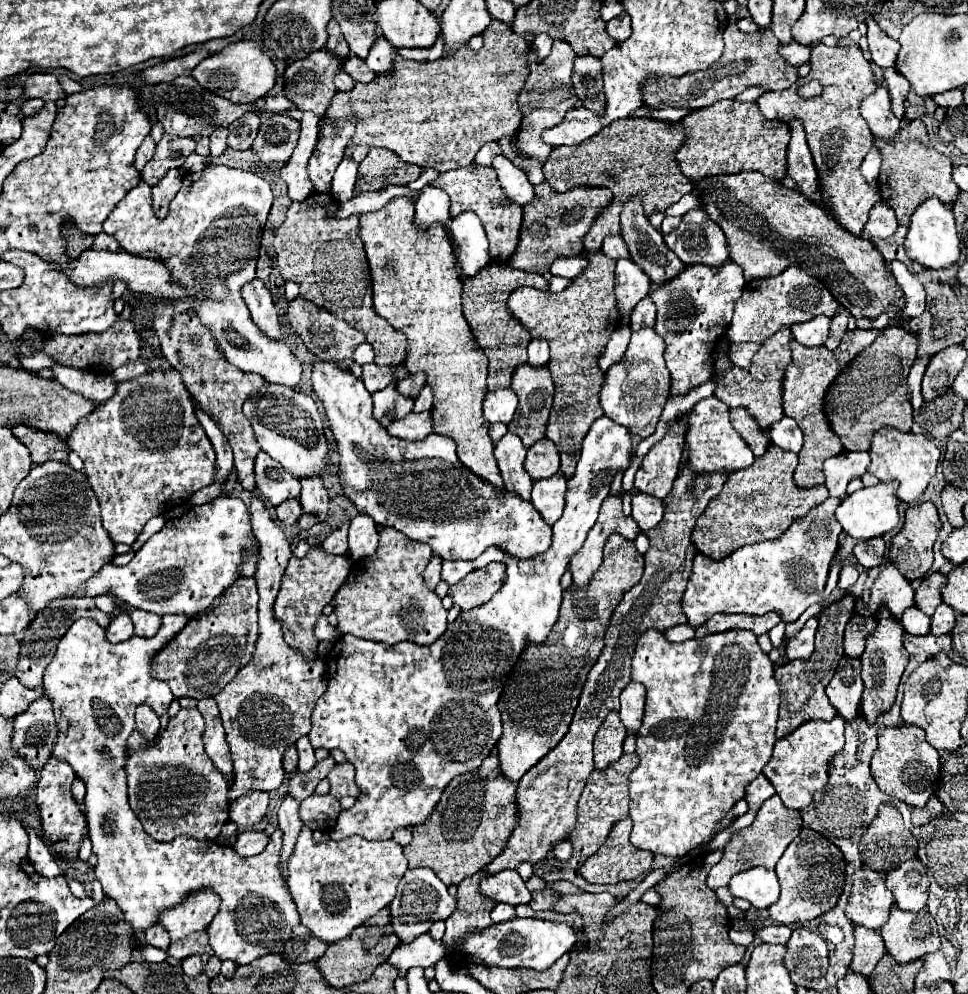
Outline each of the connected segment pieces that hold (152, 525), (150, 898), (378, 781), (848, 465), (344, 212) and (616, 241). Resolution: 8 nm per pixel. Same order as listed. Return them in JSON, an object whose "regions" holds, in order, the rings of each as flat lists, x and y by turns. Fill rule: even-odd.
{"regions":[[[158,515,158,517,152,517,146,525,144,525,144,529,142,529,142,533,140,533,140,537,136,539,136,543,132,545,132,551,138,551,138,547,142,545,142,543,146,543,154,533,158,533,162,527,166,525,166,517,164,515]],[[166,615,162,617,162,627,152,639,132,637,124,643,112,645,104,639,106,631,94,619,78,619,68,633,60,639,58,651,44,673,44,691,54,705,54,715,58,721,58,741,52,751,56,759,70,763,76,777,86,785,84,799,84,815,88,819,88,833,92,839,92,851,98,857,94,867,96,879,102,883,106,897,114,899,124,913,126,923,130,923,136,931,144,931,158,923,158,917,164,909,178,905,190,891,212,889,220,895,222,905,216,913,212,925,206,932,210,937,210,947,214,953,226,961,234,961,236,965,248,965,258,957,270,953,282,953,284,943,290,941,292,927,300,923,300,915,296,905,288,893,284,883,284,875,280,871,280,847,282,847,282,831,276,829,270,837,268,847,256,857,240,857,232,847,222,847,216,841,196,841,192,837,176,837,168,843,154,841,144,829,134,811,128,805,128,787,126,787,126,739,134,731,134,709,142,703,148,703,158,716,168,711,174,695,168,683,162,683,150,675,150,665,154,655,166,647,172,637,176,637,182,627,188,623,184,615],[166,847,174,847,176,857,166,859]],[[608,417,596,419,584,437,582,455,574,475,567,482,564,511,554,523,554,539,550,549,530,559,516,559,508,555,504,559,506,581,502,589,482,607,460,611,456,621,448,623,444,635,440,635,440,639,432,645,420,647,410,641,384,645,364,641,354,635,342,635,334,643,326,655,326,663,332,667,328,691,316,703,308,739,314,749,344,751,348,763,356,767,356,783,362,789,362,797,354,803,354,807,338,815,336,827,332,829,332,837,336,841,352,835,382,841,390,839,398,827,414,827,424,823,438,803,444,787,456,775,476,769,490,755,502,735,500,711,496,707,504,685,502,677,506,677,506,673,514,667,528,643,542,643,548,637,562,603,560,577,568,569,570,557,582,547,592,525,596,523,598,509,610,493,614,475,628,468,631,454,632,441,628,429]],[[844,451,836,457,830,457,824,461,824,475,826,475,826,487,830,491,830,497,844,499,846,497,846,485,852,477,864,475,870,465,870,455,866,451]],[[390,185,390,187,384,187,382,191,366,191,366,193,360,193,358,197,352,197,350,201,338,205,338,209,334,211,334,217,346,219,350,215,364,215,370,211,378,211,388,201,392,201,394,197,400,197,400,195,416,199,418,191,410,191,408,187,400,187,400,185]],[[614,235,614,237,606,237,604,239,604,245,602,245,602,251,612,257,612,259,620,259,620,257,628,257,628,249,626,249,626,243,620,235]]]}

